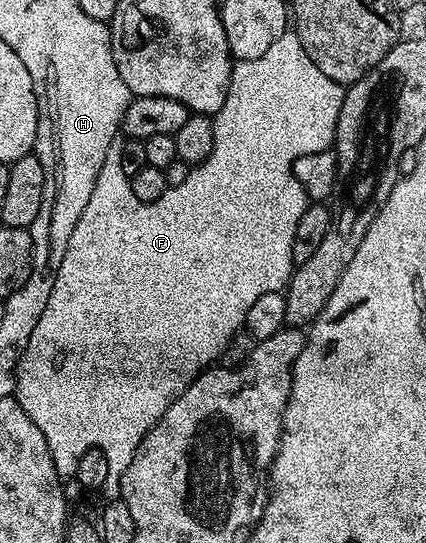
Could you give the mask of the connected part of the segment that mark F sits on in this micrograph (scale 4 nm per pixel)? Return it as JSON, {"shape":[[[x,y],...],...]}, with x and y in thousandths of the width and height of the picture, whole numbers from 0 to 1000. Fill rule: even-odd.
{"shape":[[[671,59],[660,70],[643,74],[627,96],[606,103],[606,110],[577,110],[547,120],[545,144],[535,151],[535,180],[502,214],[502,280],[484,287],[472,306],[444,311],[430,339],[394,344],[371,368],[329,372],[310,352],[308,328],[296,324],[296,317],[286,317],[286,267],[268,265],[258,271],[239,302],[239,317],[230,317],[221,354],[211,354],[202,385],[164,433],[164,449],[155,449],[146,494],[136,494],[136,508],[127,508],[127,530],[117,530],[117,554],[99,573],[80,611],[70,611],[70,626],[47,657],[47,676],[38,680],[38,740],[52,744],[52,759],[61,759],[70,773],[80,773],[89,796],[99,796],[99,803],[108,807],[127,862],[143,877],[176,875],[192,840],[209,829],[242,832],[256,875],[291,873],[329,812],[354,796],[390,751],[399,751],[413,731],[467,689],[491,680],[538,632],[566,613],[577,575],[587,575],[589,564],[613,545],[624,545],[624,538],[660,538],[674,529],[690,495],[690,420],[700,420],[700,405],[709,405],[709,390],[718,390],[728,376],[709,339],[700,339],[700,331],[685,322],[685,304],[700,295],[700,287],[756,280],[786,263],[793,206],[803,206],[808,168],[810,160],[775,147],[775,140],[763,140],[746,118],[737,118],[737,110],[718,103],[718,88],[709,88],[695,61]]]}

